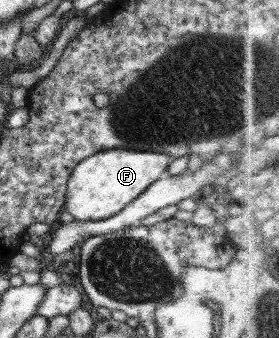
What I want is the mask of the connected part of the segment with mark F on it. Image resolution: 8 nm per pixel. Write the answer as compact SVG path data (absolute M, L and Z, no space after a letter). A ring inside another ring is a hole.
M119 149L103 150L84 158L70 174L65 210L81 222L101 222L112 218L137 200L150 184L164 176L173 159L167 154Z

